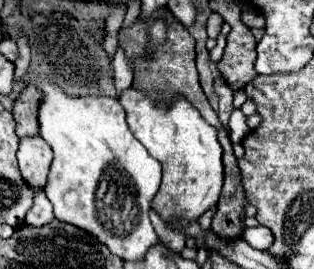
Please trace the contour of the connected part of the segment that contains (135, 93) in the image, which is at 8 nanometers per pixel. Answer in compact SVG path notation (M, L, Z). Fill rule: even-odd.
M128 88L120 96L126 110L126 122L132 134L144 144L148 154L162 164L162 184L152 200L152 208L166 222L168 216L184 216L184 220L198 220L206 210L218 204L222 192L222 146L216 138L216 128L204 122L200 112L178 98L172 108L162 110L152 104L146 92Z

